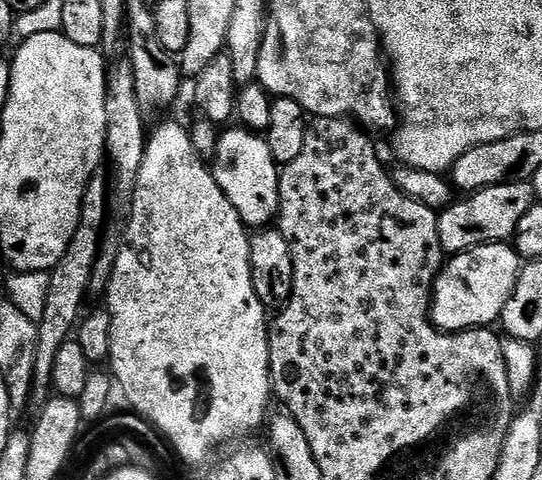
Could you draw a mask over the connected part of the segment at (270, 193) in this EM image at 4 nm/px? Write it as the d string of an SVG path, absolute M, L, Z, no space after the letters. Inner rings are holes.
M244 127L233 128L226 128L218 136L217 156L211 161L213 178L217 180L223 195L227 195L235 211L239 211L245 226L268 226L278 216L281 208L277 190L279 176L277 160L271 155L268 140L260 132L250 131Z

